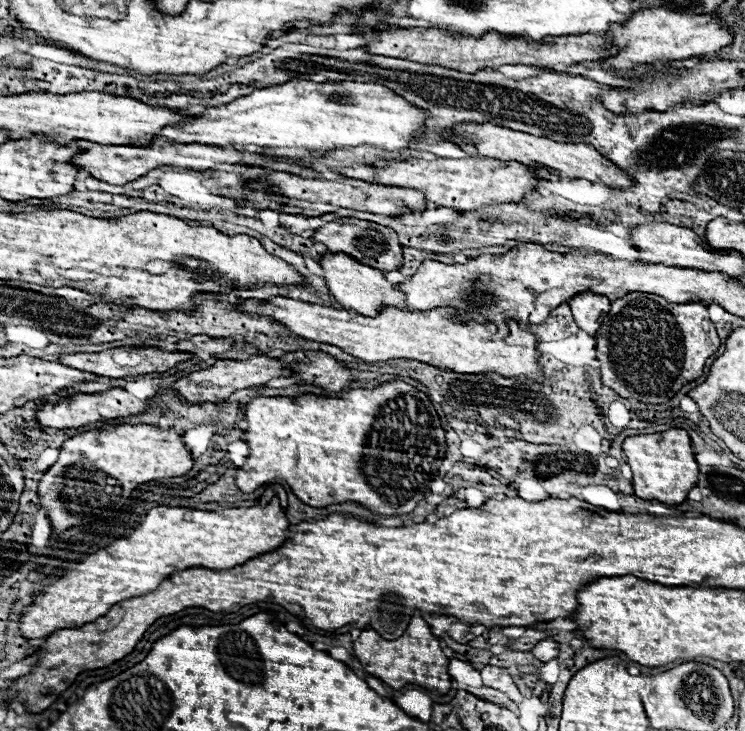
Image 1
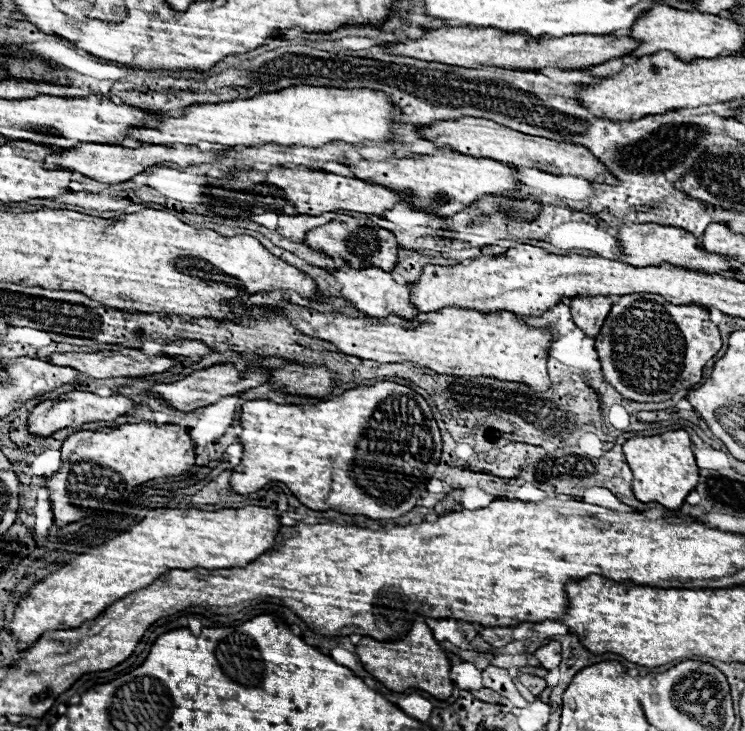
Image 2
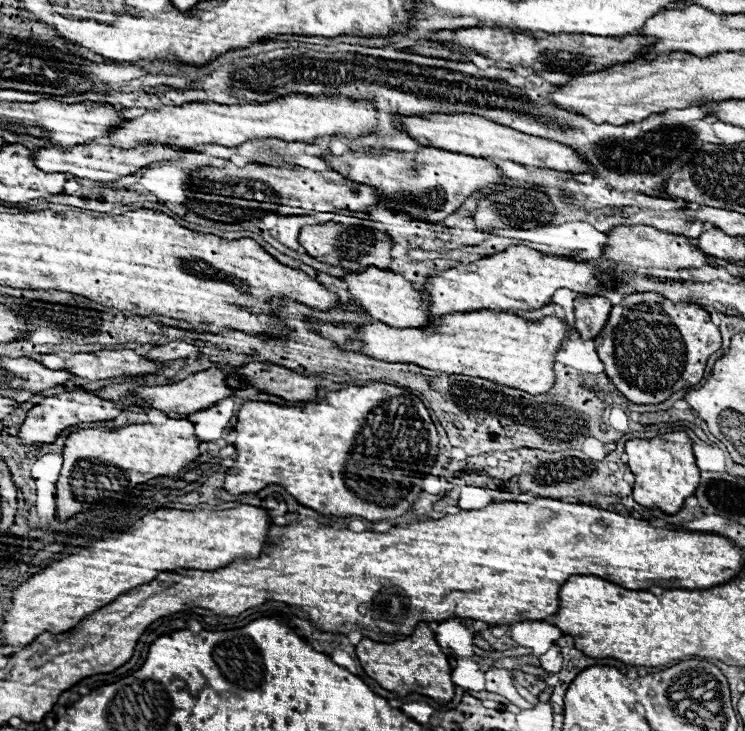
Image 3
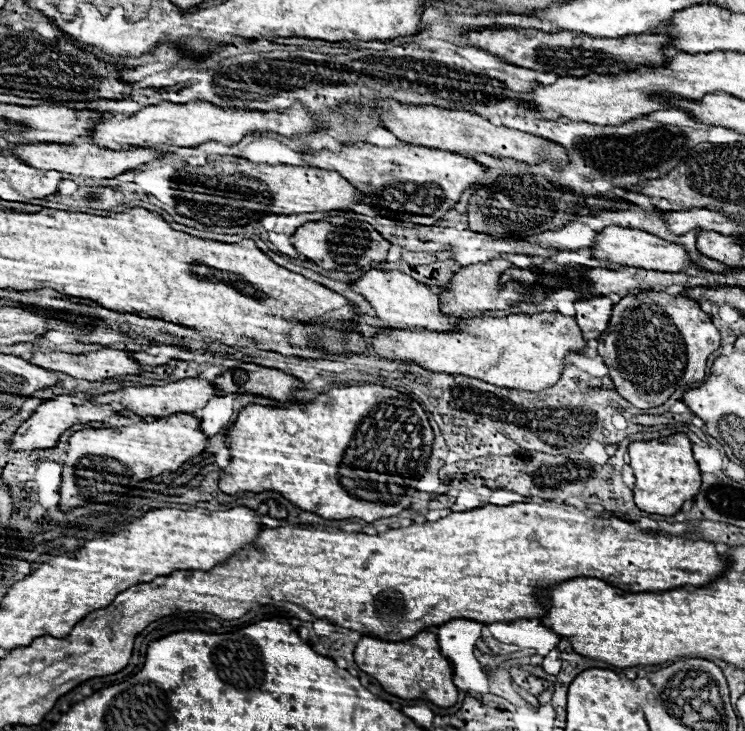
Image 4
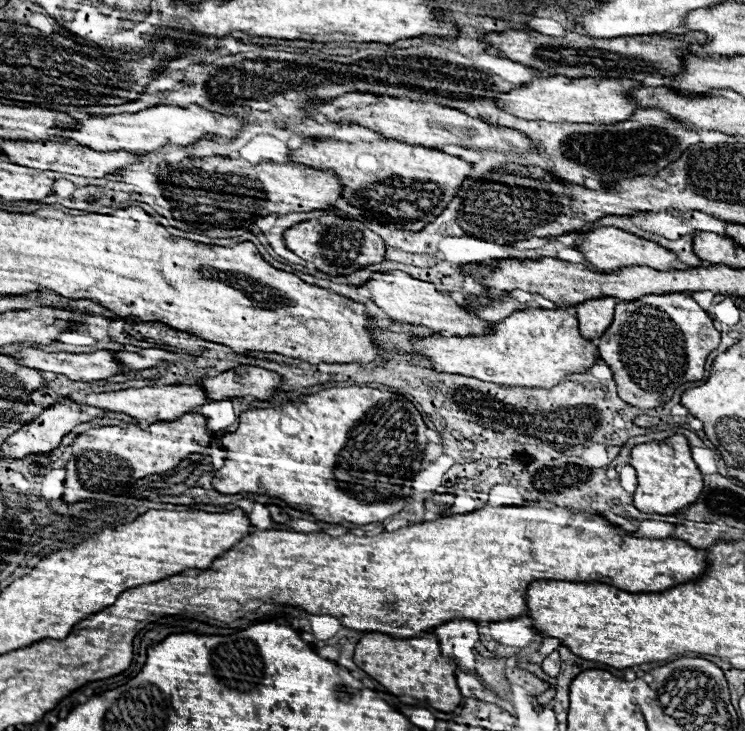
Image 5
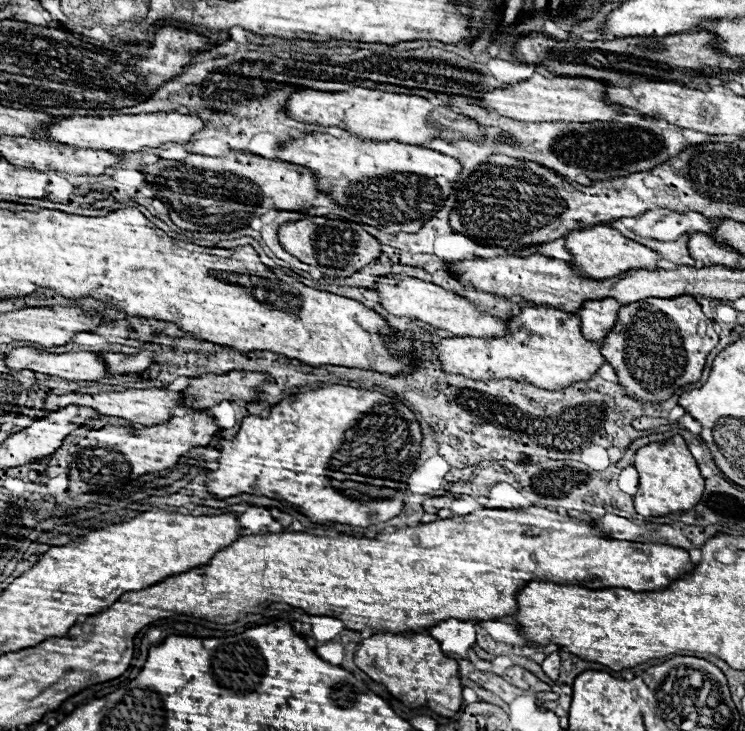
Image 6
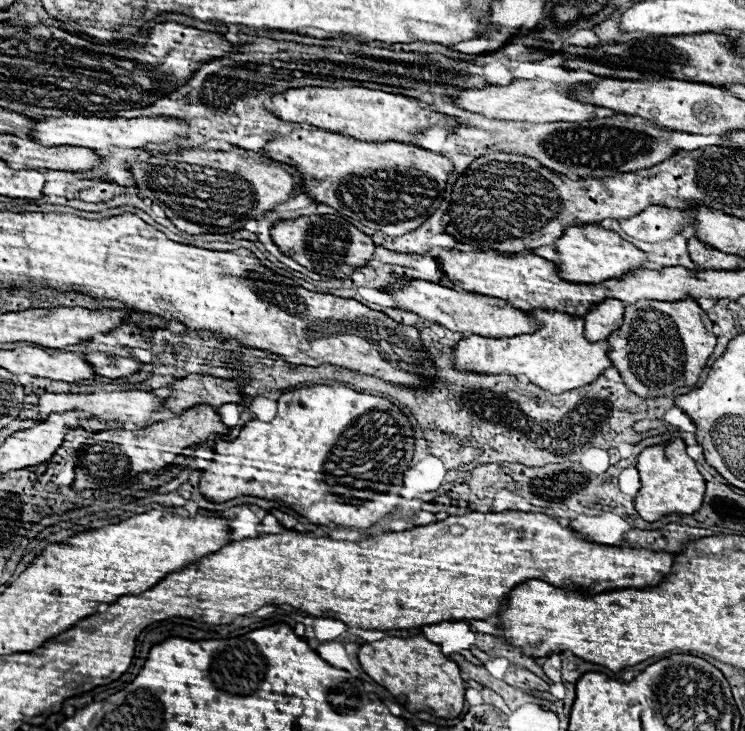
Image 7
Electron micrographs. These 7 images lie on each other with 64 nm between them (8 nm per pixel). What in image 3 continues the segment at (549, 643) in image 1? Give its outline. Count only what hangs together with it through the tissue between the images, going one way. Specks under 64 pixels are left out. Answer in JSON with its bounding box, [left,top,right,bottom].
[540,646,562,674]

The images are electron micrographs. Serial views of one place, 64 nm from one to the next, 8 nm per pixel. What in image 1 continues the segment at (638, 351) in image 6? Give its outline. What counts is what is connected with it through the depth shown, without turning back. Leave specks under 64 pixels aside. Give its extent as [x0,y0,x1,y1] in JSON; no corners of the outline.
[596,292,720,404]

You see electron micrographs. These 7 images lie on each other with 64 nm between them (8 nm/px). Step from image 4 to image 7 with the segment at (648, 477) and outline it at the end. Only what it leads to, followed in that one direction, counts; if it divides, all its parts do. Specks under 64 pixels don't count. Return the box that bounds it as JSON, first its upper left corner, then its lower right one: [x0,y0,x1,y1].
[636,438,706,522]

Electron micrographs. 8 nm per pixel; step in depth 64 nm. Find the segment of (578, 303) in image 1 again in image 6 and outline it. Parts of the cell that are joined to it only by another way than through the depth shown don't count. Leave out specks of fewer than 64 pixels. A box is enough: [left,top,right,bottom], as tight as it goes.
[578,298,620,340]

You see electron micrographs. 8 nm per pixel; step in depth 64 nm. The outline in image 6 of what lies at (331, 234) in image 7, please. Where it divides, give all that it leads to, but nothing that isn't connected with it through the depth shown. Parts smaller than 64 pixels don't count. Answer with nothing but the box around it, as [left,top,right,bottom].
[278,216,380,278]

